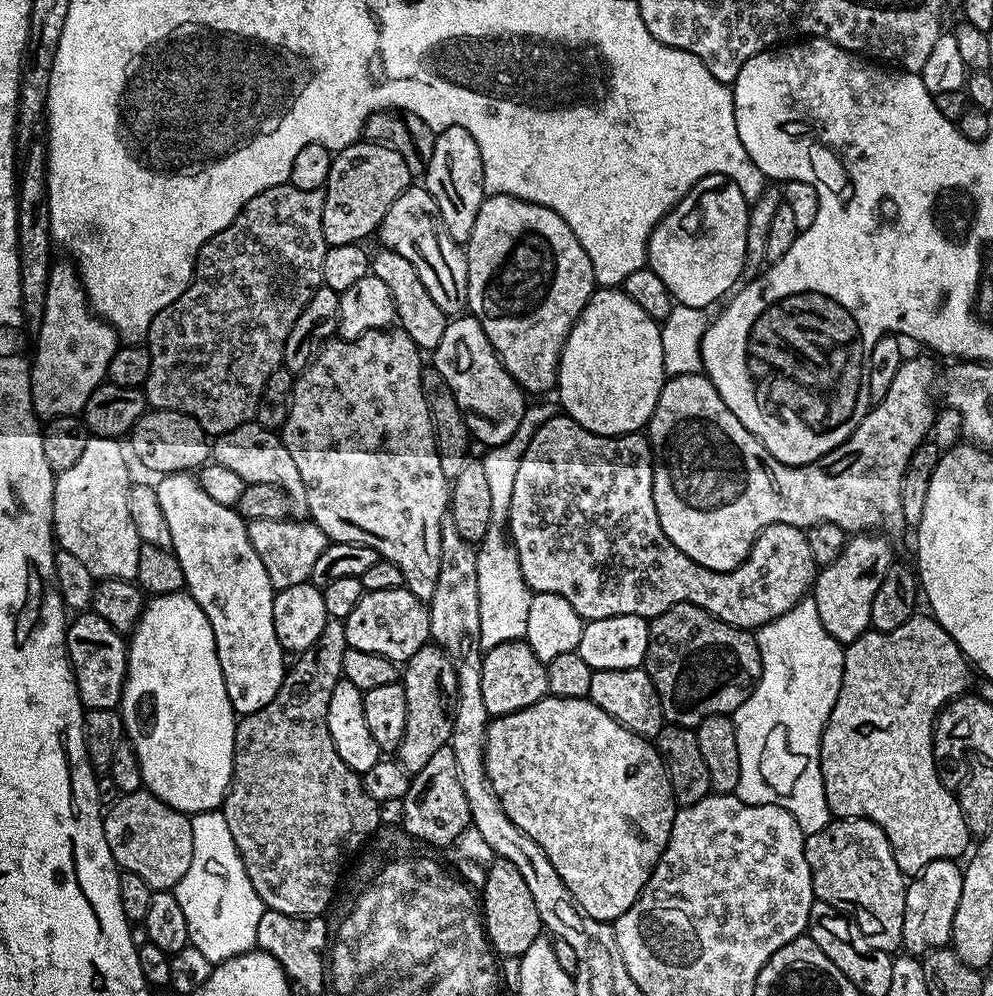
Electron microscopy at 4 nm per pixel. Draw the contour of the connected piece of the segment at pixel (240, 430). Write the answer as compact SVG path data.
M255 422L243 424L226 434L215 437L211 441L211 459L218 466L227 466L232 473L238 474L245 484L270 482L270 486L278 486L288 499L288 516L294 520L309 519L306 502L306 486L302 482L302 473L294 463L290 450L286 450L281 433L271 428L263 428Z

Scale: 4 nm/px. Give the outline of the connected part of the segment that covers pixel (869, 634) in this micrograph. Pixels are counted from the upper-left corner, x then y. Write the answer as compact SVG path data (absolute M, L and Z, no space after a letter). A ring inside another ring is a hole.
M917 614L906 618L906 622L902 622L902 626L898 626L898 630L890 630L889 632L866 631L854 643L847 645L844 650L842 686L838 690L834 710L830 710L830 718L820 733L820 769L822 770L822 782L824 783L828 811L836 818L873 820L886 834L886 838L892 847L894 858L898 862L900 869L906 874L918 874L923 868L930 866L930 862L956 860L960 858L960 855L963 857L969 851L968 840L970 841L970 833L966 826L966 818L960 809L959 799L953 795L949 788L942 786L942 782L936 773L936 763L932 753L932 729L936 723L936 715L954 697L969 691L968 668L970 672L968 657L956 645L954 638L950 638L948 631L931 614L925 614L925 616Z

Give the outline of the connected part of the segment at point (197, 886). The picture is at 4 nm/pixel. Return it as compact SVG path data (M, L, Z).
M223 811L197 812L191 817L194 834L194 858L190 870L182 874L174 889L178 906L186 917L188 943L197 948L212 965L224 964L230 958L256 948L258 918L266 911L244 869L240 851L230 838Z

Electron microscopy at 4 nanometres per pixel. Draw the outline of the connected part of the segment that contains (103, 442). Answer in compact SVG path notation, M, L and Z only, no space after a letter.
M89 435L82 455L78 457L78 462L74 462L74 466L70 466L70 470L62 470L61 472L55 473L54 514L52 515L52 531L54 533L55 543L63 551L74 554L74 558L78 558L78 562L82 562L82 566L86 566L86 570L90 570L90 574L96 577L97 581L109 580L110 578L122 578L123 580L135 581L136 575L138 574L138 554L140 553L142 541L138 530L134 530L134 522L130 518L130 506L128 505L128 489L130 487L130 479L128 480L128 460L130 464L130 456L126 451L125 445L123 448L120 444L123 443L117 438Z

